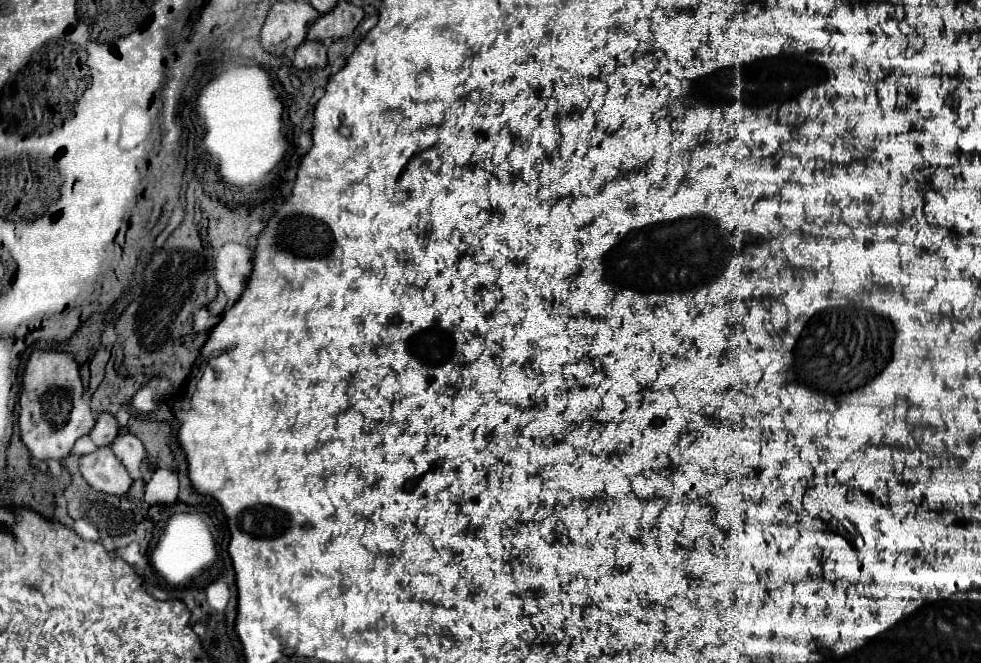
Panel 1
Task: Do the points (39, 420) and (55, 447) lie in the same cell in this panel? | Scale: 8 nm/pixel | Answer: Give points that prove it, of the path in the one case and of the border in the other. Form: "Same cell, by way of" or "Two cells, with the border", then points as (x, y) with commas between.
Same cell, by way of (45, 435)

